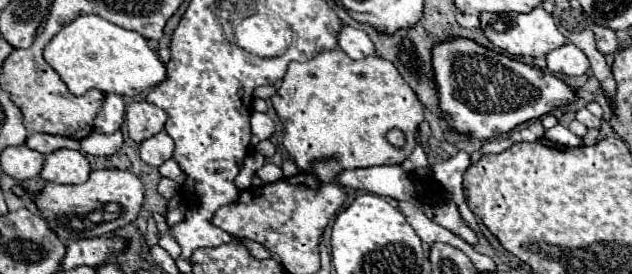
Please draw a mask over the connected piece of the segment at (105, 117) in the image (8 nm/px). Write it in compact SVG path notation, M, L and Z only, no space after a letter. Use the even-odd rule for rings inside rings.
M106 94L104 106L94 120L94 132L112 134L112 132L120 130L120 126L124 122L124 110L126 110L126 104L124 104L122 96Z

